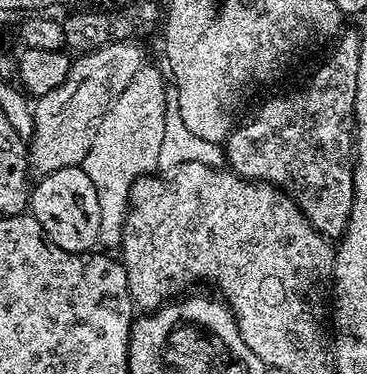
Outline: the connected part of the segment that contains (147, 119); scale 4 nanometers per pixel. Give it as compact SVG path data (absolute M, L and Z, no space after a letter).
M143 68L128 84L123 95L111 106L103 118L100 131L82 162L95 187L99 201L100 224L98 245L120 245L123 223L129 208L130 188L137 179L154 173L158 167L159 151L165 129L165 80L150 68Z

